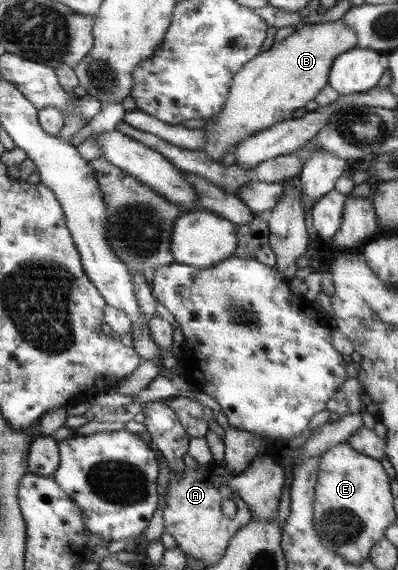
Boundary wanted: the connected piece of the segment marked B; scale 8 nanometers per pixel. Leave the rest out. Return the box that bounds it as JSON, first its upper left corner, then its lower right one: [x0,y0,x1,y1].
[201,20,355,162]

